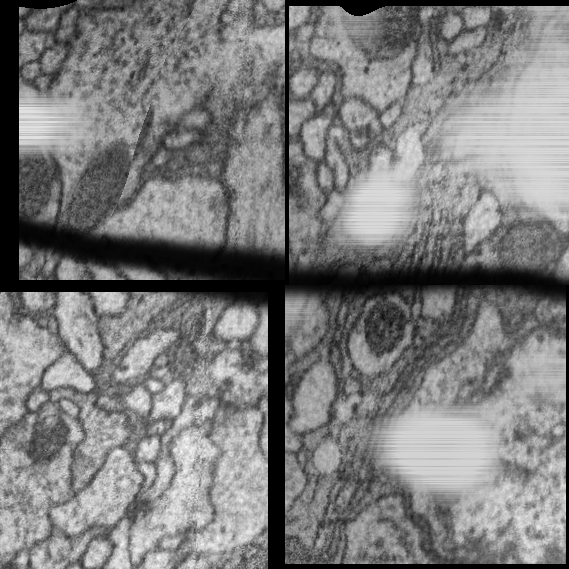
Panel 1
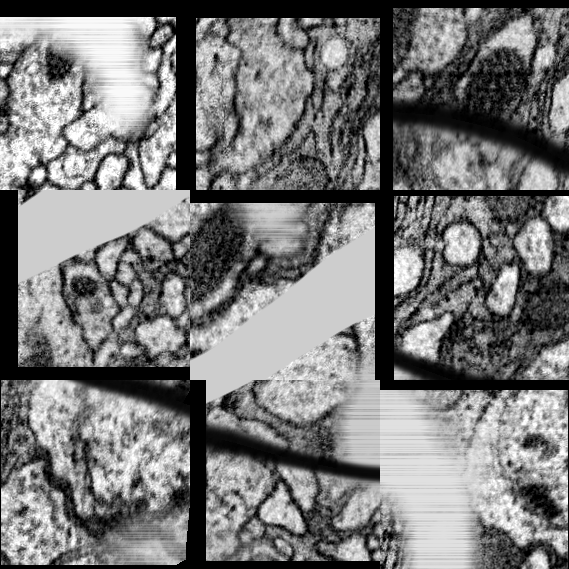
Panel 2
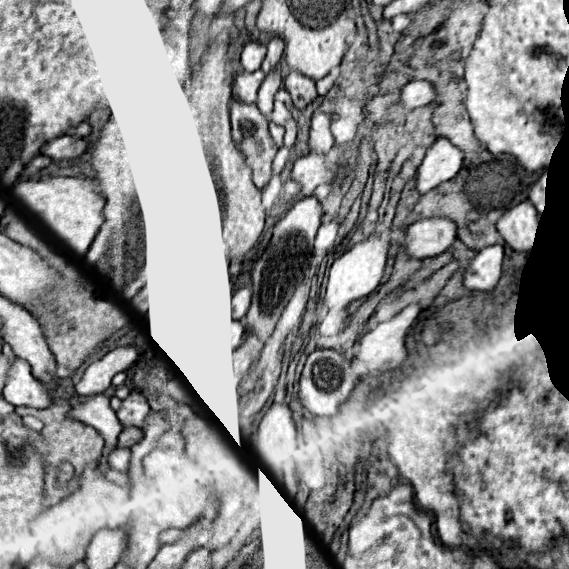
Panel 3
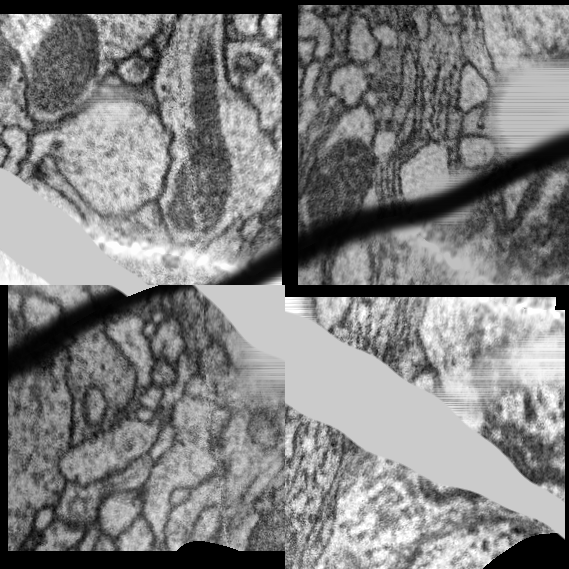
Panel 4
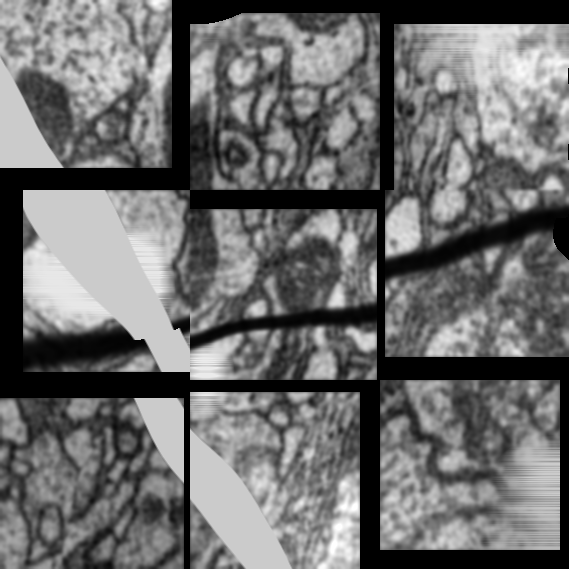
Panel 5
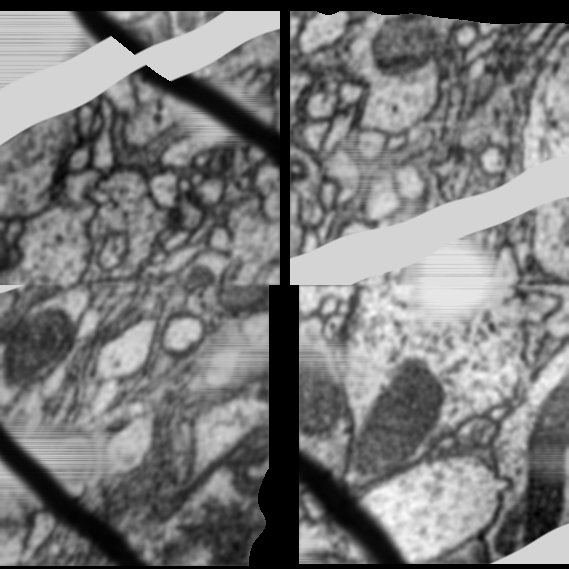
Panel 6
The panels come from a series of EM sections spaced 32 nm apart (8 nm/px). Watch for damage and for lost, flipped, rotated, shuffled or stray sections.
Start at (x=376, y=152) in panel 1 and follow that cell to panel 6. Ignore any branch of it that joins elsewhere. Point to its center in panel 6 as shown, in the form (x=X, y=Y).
(x=383, y=202)

